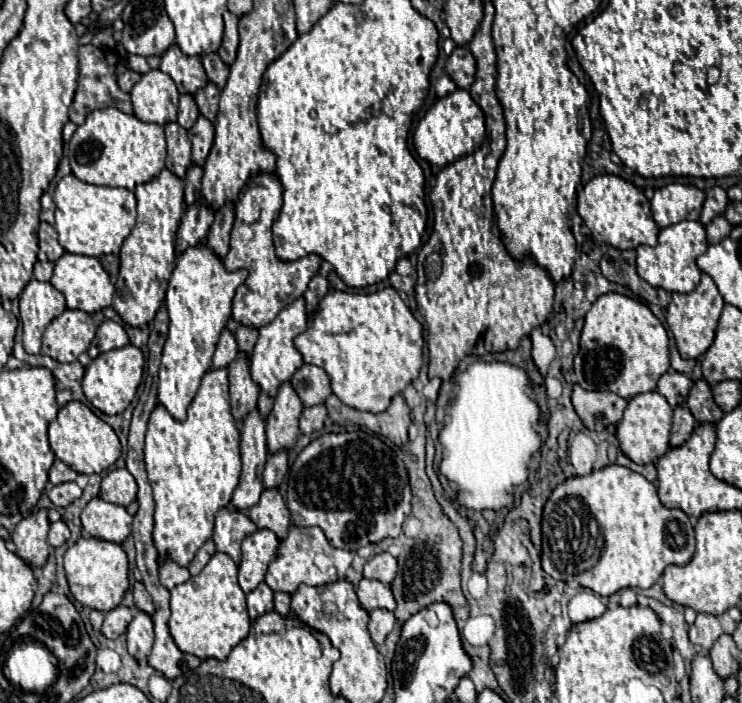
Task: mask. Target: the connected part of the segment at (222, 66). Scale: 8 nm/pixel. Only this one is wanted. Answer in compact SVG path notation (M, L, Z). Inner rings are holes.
M219 53L203 55L203 67L205 67L205 73L207 73L209 81L217 83L219 87L225 85L225 79L229 77L229 67L227 67L227 63L221 61Z

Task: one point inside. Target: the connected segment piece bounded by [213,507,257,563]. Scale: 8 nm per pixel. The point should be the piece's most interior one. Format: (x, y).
(231, 525)

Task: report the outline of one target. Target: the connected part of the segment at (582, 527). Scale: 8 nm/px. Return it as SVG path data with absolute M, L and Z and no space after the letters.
M607 465L607 467L603 467L603 469L591 471L591 473L581 475L581 477L575 475L575 477L565 479L563 483L559 483L559 485L553 489L551 497L547 499L547 505L545 505L545 509L543 509L543 523L541 523L541 527L543 527L543 553L541 553L543 571L545 571L547 575L551 575L553 579L561 579L561 567L565 567L565 573L571 575L581 587L587 587L587 589L591 589L591 591L603 595L603 597L609 597L609 595L613 595L615 591L619 591L619 589L623 589L623 587L647 589L647 587L651 587L653 583L657 583L657 579L661 577L661 573L663 573L663 569L665 569L667 565L685 565L685 563L691 561L691 557L693 557L693 553L695 553L695 535L693 535L691 519L689 519L681 509L667 509L667 507L659 501L659 497L657 497L657 487L655 487L651 481L647 481L643 475L631 471L631 469L623 467L623 465Z

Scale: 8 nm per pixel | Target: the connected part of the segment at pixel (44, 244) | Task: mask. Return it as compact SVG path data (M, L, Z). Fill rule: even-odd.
M41 223L39 227L39 249L47 255L47 259L38 259L39 261L48 260L55 263L65 253L65 249L57 241L57 231L49 223Z

